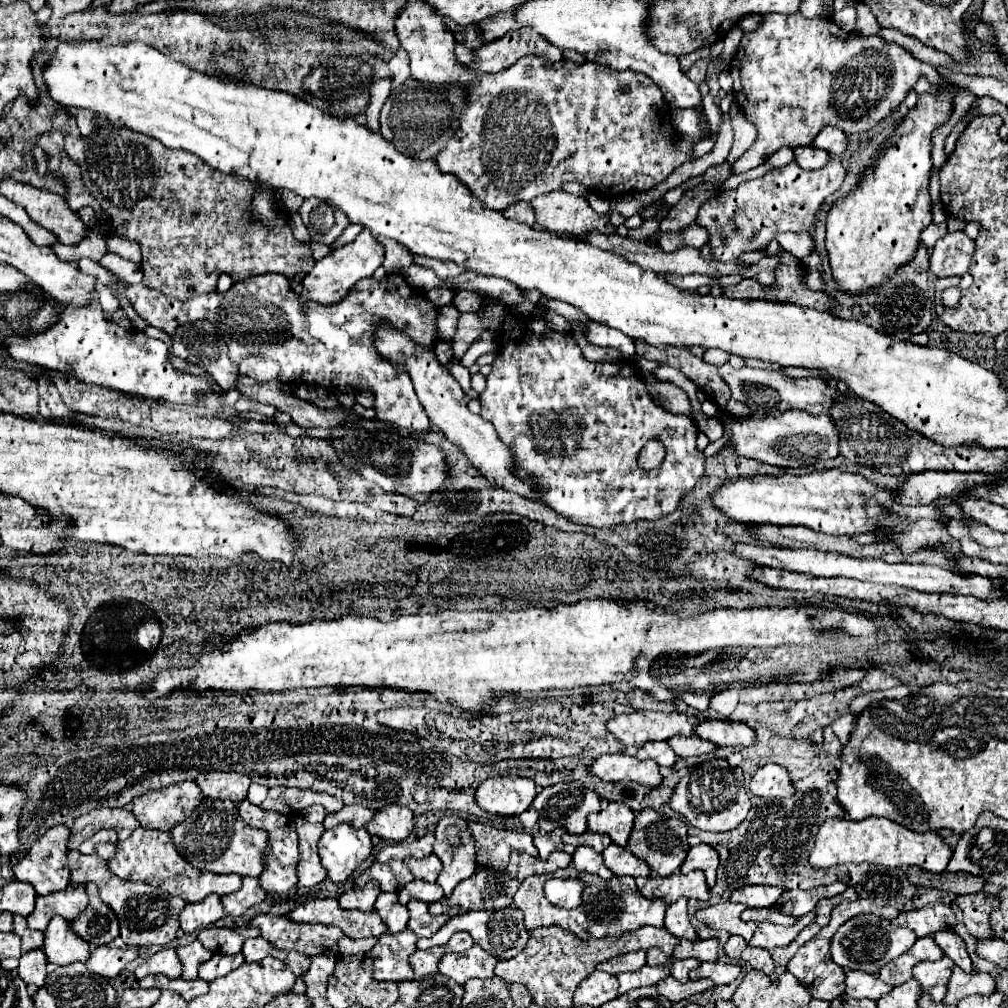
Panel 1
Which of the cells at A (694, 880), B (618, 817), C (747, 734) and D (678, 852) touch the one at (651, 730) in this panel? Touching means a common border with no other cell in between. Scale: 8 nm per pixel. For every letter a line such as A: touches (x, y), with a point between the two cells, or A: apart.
A: apart
B: apart
C: touches (694, 726)
D: apart

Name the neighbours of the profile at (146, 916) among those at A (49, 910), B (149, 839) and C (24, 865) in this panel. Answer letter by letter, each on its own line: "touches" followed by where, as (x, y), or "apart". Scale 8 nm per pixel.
A: touches (76, 887)
B: touches (159, 889)
C: touches (68, 868)

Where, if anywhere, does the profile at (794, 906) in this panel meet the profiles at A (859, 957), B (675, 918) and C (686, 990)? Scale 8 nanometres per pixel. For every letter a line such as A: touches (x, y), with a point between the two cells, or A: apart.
A: apart
B: apart
C: apart

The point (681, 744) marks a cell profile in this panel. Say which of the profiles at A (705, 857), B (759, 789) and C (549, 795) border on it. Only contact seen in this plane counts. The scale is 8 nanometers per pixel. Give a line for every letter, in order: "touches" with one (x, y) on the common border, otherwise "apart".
A: apart
B: apart
C: apart

